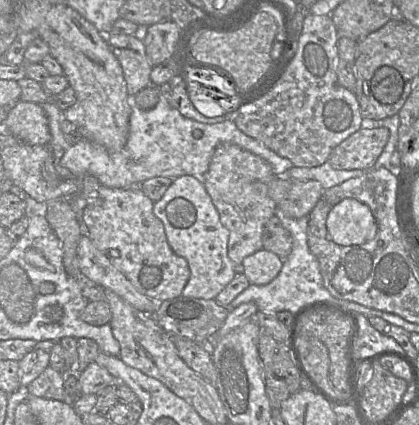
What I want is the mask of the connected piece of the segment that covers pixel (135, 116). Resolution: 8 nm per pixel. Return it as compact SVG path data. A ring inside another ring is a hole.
M160 94L157 105L150 110L143 110L132 103L132 111L129 120L129 133L125 146L117 152L110 151L101 144L87 138L72 144L64 152L59 165L71 171L79 180L86 174L94 175L101 184L110 188L140 187L141 184L154 177L167 177L175 179L183 175L194 176L203 182L208 171L209 164L216 147L222 143L233 143L267 161L275 176L284 175L294 165L284 157L281 157L269 149L261 141L243 133L232 120L225 120L219 123L206 124L184 117L176 108L172 107L166 98ZM194 130L201 130L202 136L197 139L193 136Z

